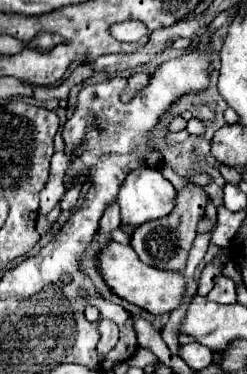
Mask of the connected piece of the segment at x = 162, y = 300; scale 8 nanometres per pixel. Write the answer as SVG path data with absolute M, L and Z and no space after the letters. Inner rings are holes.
M110 240L104 248L100 248L98 258L96 258L96 266L98 266L98 272L104 278L106 286L112 290L112 294L120 296L122 300L126 300L126 302L130 302L150 314L168 314L182 302L184 288L186 288L184 276L174 274L174 272L160 272L154 268L148 268L144 262L140 262L136 252L128 244L120 244L120 242Z

